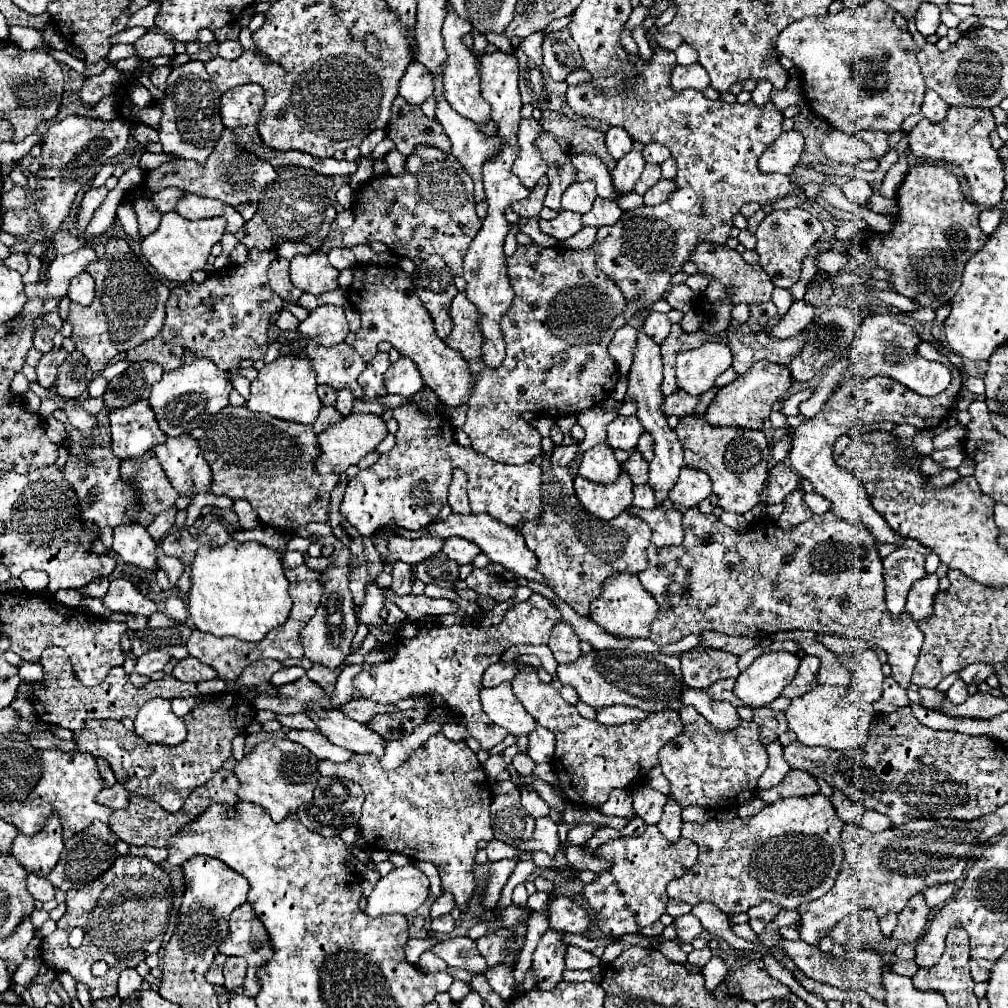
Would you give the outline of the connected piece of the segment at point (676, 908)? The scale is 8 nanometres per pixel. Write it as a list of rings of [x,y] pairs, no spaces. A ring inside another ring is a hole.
[[[670,898],[668,904],[666,904],[666,914],[670,914],[672,918],[678,918],[678,916],[682,916],[682,914],[688,914],[690,910],[692,910],[690,904],[684,904],[684,902],[674,900],[674,898]]]

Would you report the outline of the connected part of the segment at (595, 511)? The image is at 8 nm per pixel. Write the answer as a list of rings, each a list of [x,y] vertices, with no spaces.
[[[626,472],[612,484],[588,482],[582,476],[574,478],[576,498],[582,508],[600,520],[612,520],[632,504],[632,480]]]

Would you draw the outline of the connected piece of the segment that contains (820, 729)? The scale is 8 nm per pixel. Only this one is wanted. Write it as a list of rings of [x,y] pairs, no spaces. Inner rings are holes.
[[[816,686],[806,696],[794,698],[786,708],[788,730],[792,730],[798,742],[806,746],[824,746],[832,750],[850,750],[868,742],[868,728],[874,718],[874,710],[868,702],[848,702],[848,688],[844,686]]]

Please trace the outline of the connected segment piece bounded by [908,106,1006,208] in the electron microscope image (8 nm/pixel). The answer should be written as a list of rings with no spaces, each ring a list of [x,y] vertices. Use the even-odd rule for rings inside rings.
[[[954,106],[948,110],[946,118],[938,124],[930,120],[920,120],[920,124],[908,134],[910,150],[918,162],[936,162],[936,164],[954,164],[960,168],[968,182],[970,198],[982,208],[996,208],[1002,202],[1004,170],[998,158],[998,152],[992,148],[990,132],[994,130],[994,114],[988,108],[968,108]]]

